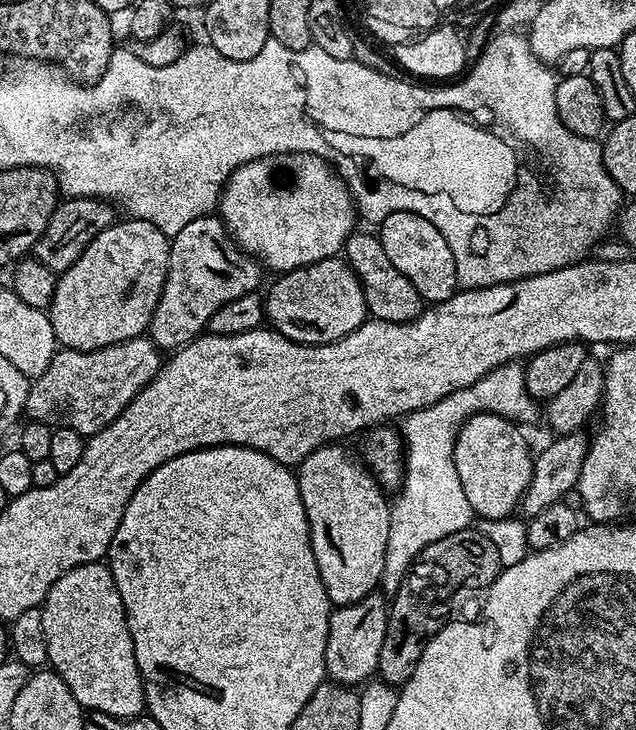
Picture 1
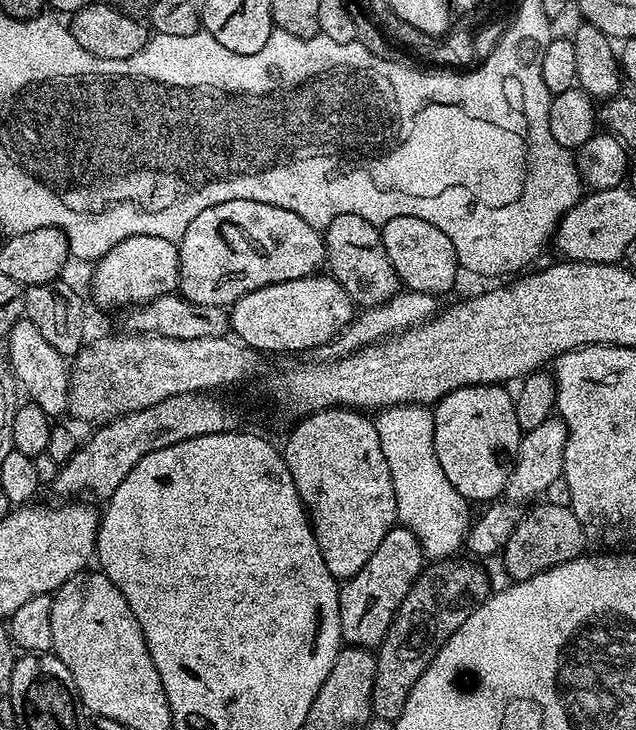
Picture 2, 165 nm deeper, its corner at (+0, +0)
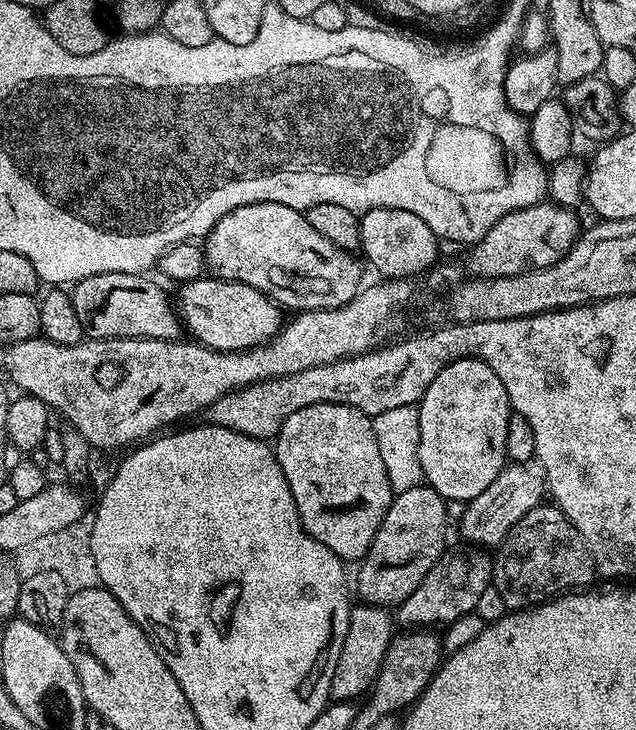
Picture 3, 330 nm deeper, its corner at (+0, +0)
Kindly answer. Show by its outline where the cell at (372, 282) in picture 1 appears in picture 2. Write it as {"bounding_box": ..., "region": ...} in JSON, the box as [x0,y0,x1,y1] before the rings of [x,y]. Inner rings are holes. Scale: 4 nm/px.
{"bounding_box":[323,214,402,309],"region":[[[338,214],[323,229],[326,268],[333,280],[339,282],[342,290],[352,299],[353,305],[361,309],[382,306],[402,291],[402,285],[394,266],[390,266],[390,254],[382,242],[380,228],[358,218],[358,214]]]}

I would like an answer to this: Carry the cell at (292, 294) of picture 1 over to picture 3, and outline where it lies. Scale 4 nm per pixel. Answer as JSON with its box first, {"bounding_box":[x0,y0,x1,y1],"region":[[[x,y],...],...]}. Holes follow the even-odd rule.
{"bounding_box":[178,278,282,352],"region":[[[201,278],[189,280],[183,285],[178,300],[178,315],[183,327],[192,331],[191,339],[206,348],[214,348],[218,352],[242,352],[245,348],[256,348],[259,344],[267,344],[280,333],[282,327],[282,309],[271,296],[265,292],[254,290],[254,286],[240,284],[236,280],[219,278]]]}

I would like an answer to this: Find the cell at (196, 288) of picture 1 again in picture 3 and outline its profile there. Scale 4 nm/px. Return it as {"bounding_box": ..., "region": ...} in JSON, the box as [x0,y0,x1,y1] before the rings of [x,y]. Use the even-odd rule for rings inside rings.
{"bounding_box":[202,202,362,313],"region":[[[278,202],[247,204],[227,212],[208,233],[202,247],[207,271],[213,277],[254,286],[254,290],[265,292],[284,310],[296,308],[292,310],[302,313],[315,308],[337,308],[355,298],[362,287],[361,261],[356,261],[357,257],[345,248],[334,246],[330,238],[322,238],[322,234],[310,226],[307,215],[301,209],[282,206]]]}

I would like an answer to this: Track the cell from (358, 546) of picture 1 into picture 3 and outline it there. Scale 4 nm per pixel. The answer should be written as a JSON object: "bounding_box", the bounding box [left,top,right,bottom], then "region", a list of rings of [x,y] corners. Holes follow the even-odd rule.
{"bounding_box":[274,404,394,560],"region":[[[315,404],[306,406],[306,410],[294,410],[294,414],[282,422],[282,430],[274,438],[274,451],[278,466],[282,466],[282,474],[286,474],[290,494],[294,494],[305,530],[339,560],[363,560],[374,542],[374,534],[378,534],[378,526],[382,526],[382,518],[386,518],[386,510],[391,506],[394,495],[390,478],[386,478],[386,465],[378,451],[373,417],[345,404]]]}

